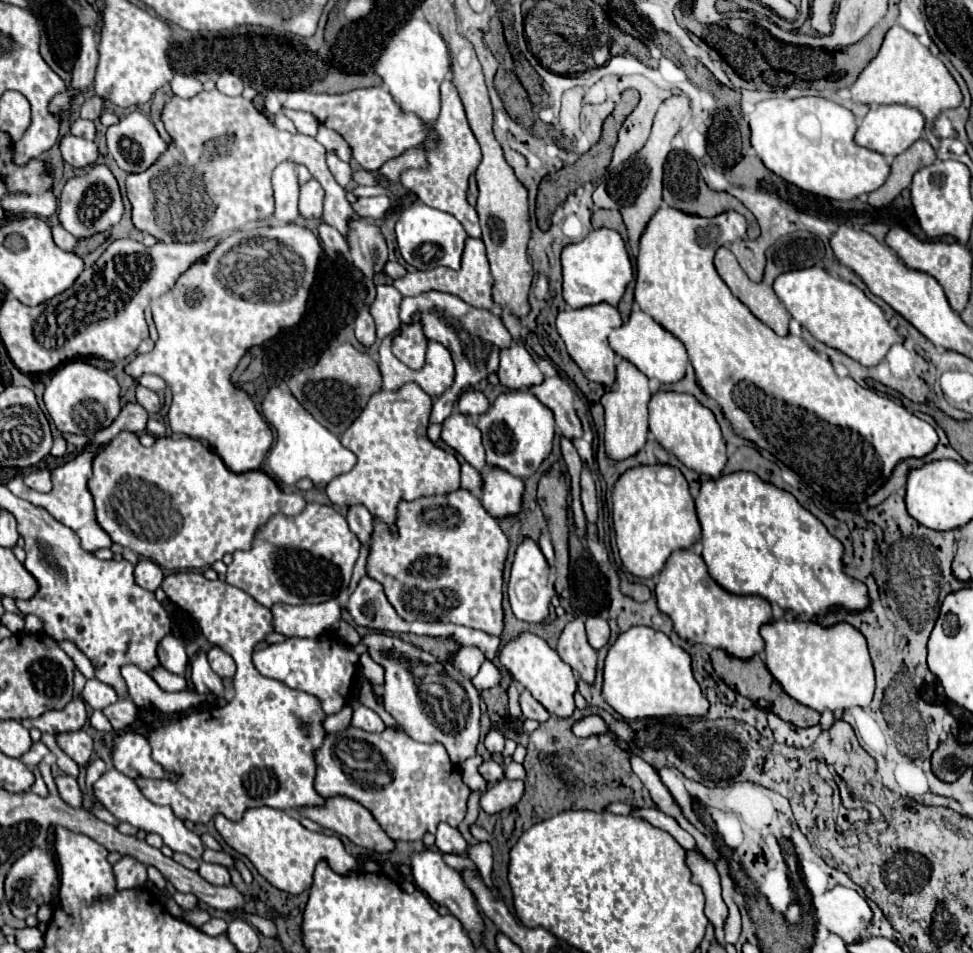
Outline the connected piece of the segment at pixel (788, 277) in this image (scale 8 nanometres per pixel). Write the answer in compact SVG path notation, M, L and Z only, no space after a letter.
M806 267L778 275L774 281L774 291L786 305L788 313L818 341L846 353L866 367L878 365L888 349L902 341L902 335L888 325L882 309L870 301L862 289L832 277L820 267Z

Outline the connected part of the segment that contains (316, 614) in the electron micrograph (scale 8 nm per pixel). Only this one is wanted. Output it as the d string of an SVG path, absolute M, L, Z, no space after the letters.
M328 599L316 605L274 605L274 631L286 637L318 637L342 617L338 599Z

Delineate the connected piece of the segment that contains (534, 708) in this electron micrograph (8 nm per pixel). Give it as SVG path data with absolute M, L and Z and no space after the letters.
M526 689L520 693L520 707L522 707L522 715L526 719L536 719L536 721L548 719L548 711Z

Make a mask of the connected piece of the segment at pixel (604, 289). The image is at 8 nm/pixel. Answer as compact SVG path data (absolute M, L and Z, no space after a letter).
M594 229L586 239L566 245L562 251L562 297L572 309L596 303L610 303L616 307L632 277L634 271L624 241L612 229Z

